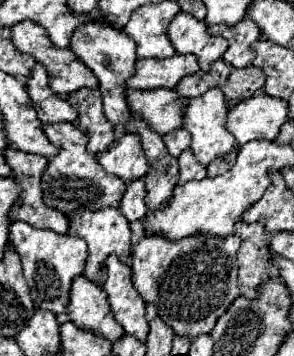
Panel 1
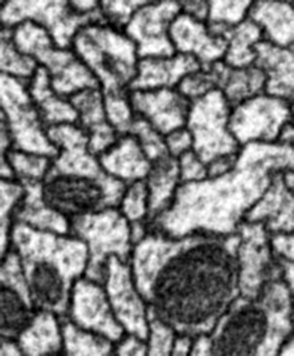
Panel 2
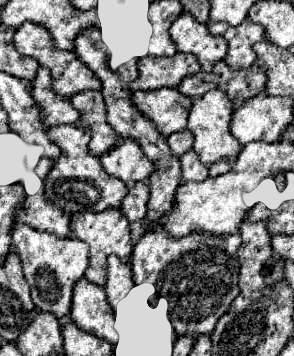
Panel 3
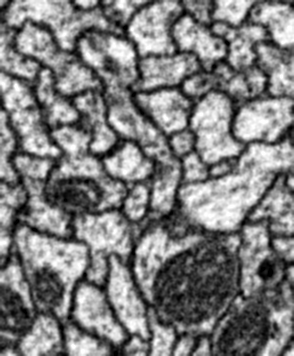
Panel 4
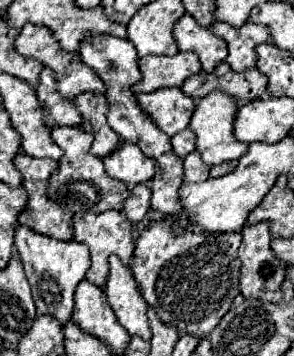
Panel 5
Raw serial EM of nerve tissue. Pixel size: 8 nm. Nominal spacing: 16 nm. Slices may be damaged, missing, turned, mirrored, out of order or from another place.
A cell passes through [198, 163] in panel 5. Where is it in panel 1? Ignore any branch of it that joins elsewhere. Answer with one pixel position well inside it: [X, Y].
[190, 169]

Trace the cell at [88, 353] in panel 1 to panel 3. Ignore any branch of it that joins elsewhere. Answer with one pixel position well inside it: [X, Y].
[86, 352]

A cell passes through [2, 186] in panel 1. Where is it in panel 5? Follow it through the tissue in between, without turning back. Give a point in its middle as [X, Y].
[0, 206]

